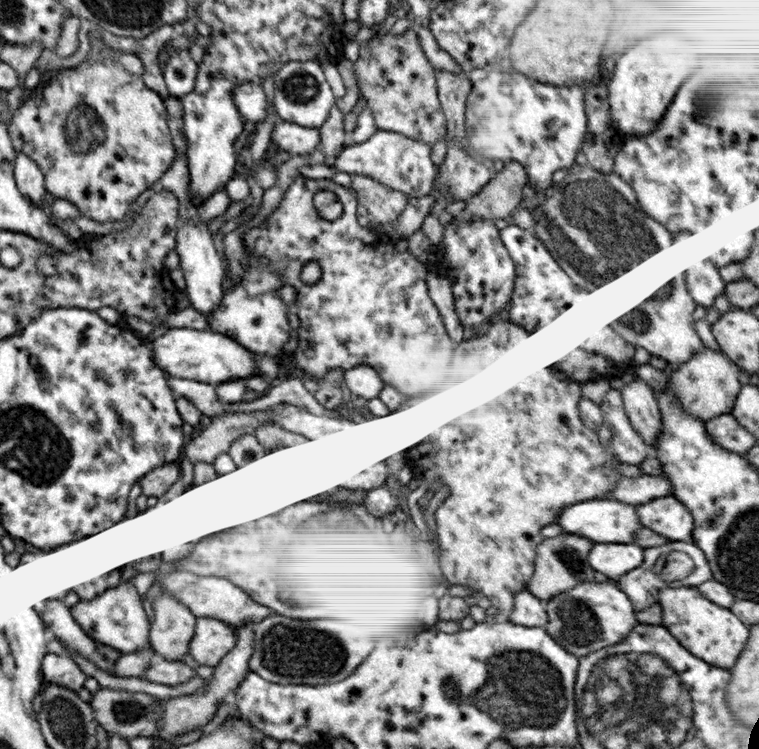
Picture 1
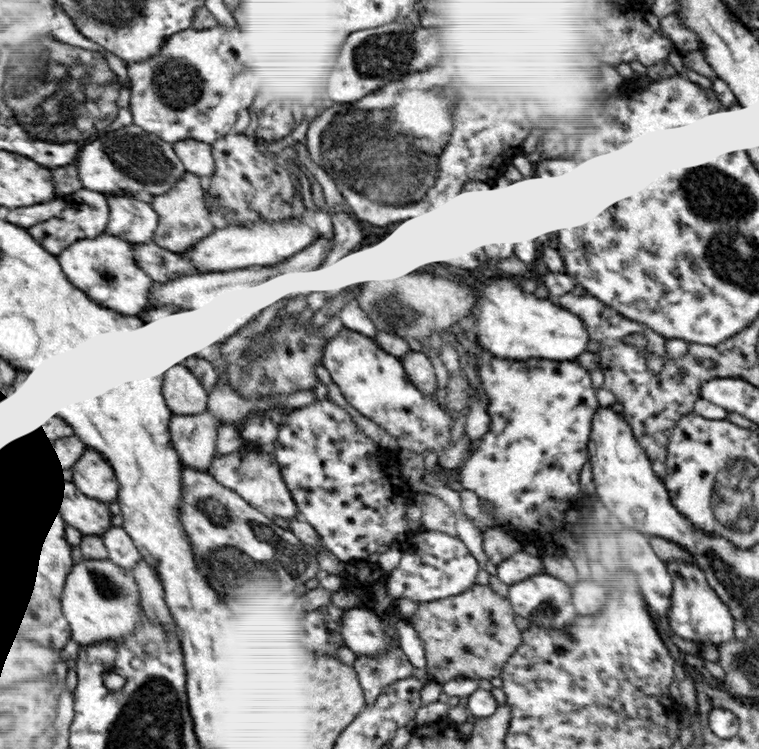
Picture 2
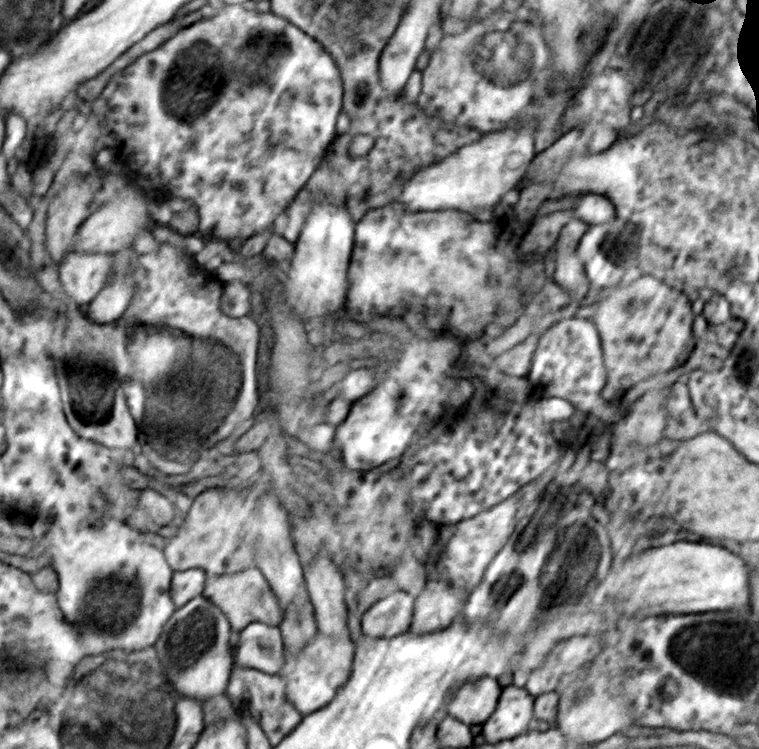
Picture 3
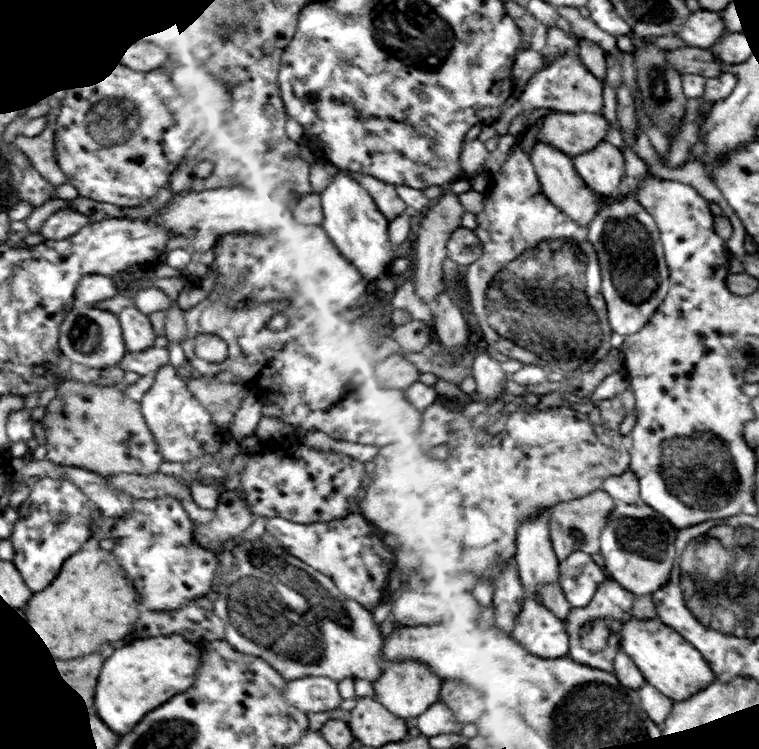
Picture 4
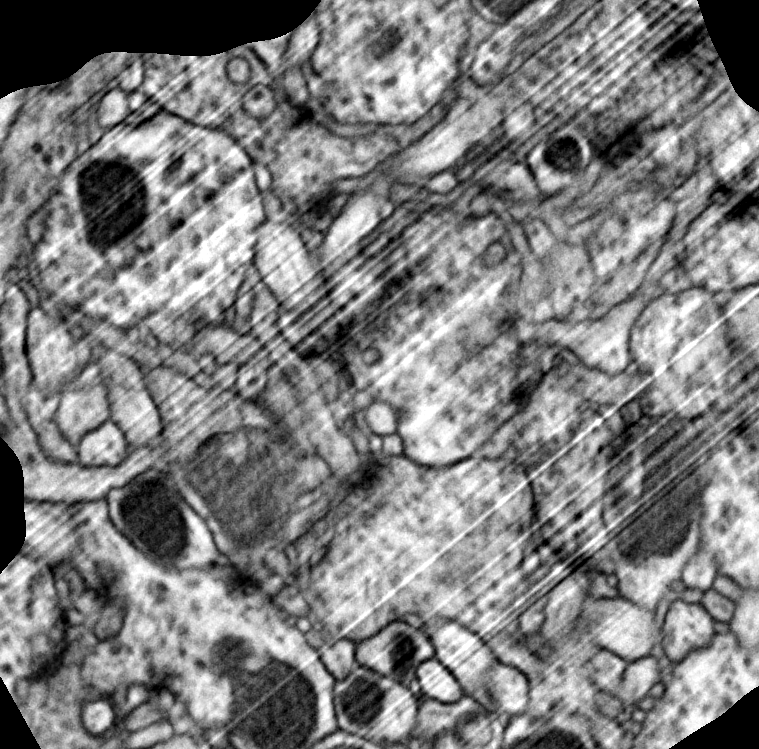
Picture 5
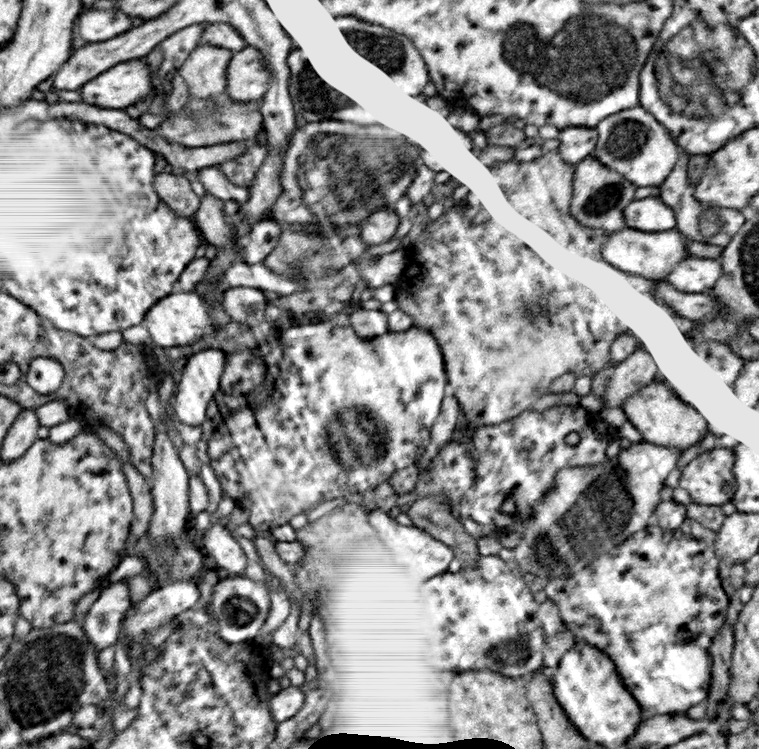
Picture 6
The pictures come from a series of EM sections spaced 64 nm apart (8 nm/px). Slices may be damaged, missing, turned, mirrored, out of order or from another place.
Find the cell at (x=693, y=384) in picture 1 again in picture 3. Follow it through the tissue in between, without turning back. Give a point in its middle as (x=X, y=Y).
(x=473, y=700)

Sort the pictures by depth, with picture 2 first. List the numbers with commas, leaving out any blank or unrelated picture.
2, 3, 4, 1, 5, 6

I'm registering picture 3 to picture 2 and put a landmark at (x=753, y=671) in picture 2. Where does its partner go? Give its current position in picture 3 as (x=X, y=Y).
(x=661, y=50)

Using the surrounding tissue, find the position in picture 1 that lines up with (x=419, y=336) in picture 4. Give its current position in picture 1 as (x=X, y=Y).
(x=331, y=400)

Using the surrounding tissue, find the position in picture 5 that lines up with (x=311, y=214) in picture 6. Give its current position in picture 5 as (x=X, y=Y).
(x=255, y=429)

